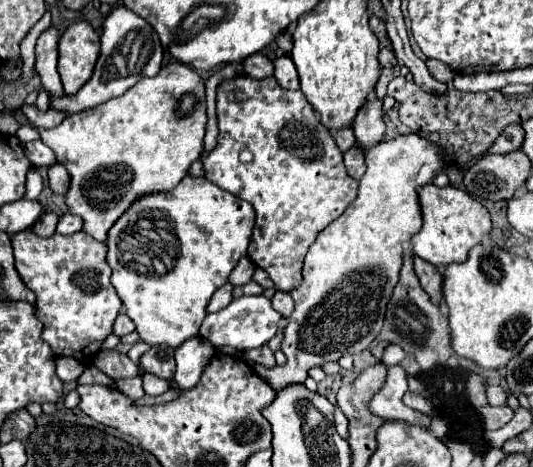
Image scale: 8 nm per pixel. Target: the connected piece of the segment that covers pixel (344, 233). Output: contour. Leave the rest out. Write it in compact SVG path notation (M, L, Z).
M409 133L399 135L391 141L383 141L373 151L365 155L367 171L359 181L357 199L345 209L345 213L327 225L309 247L303 267L303 283L291 291L295 301L295 311L289 317L289 325L285 329L285 339L281 351L287 355L287 365L263 369L261 365L255 371L275 389L281 391L289 385L305 383L307 371L311 367L323 365L327 361L339 361L343 355L357 355L369 347L369 343L379 335L385 319L387 301L391 299L393 287L399 281L399 271L403 265L403 243L411 241L415 233L421 231L421 205L419 191L429 185L433 177L445 167L443 151L435 143Z

